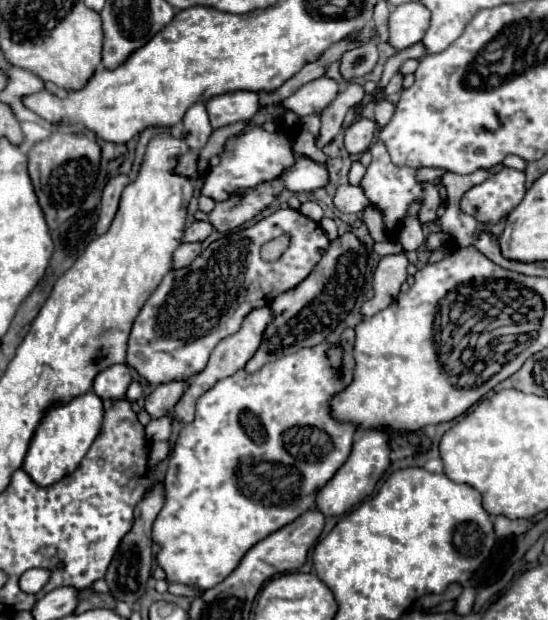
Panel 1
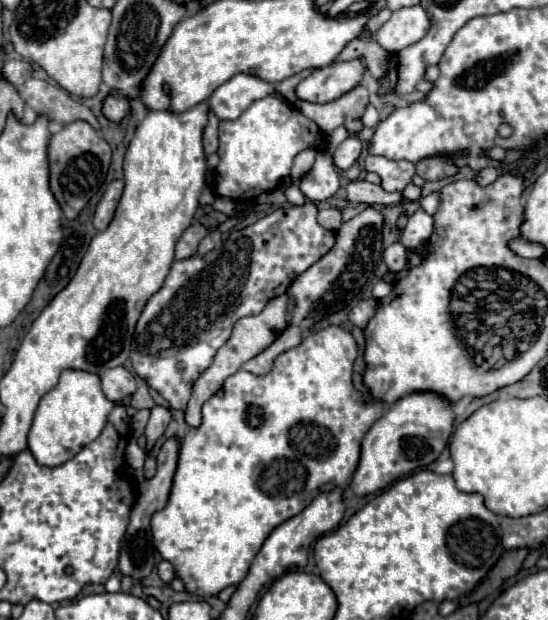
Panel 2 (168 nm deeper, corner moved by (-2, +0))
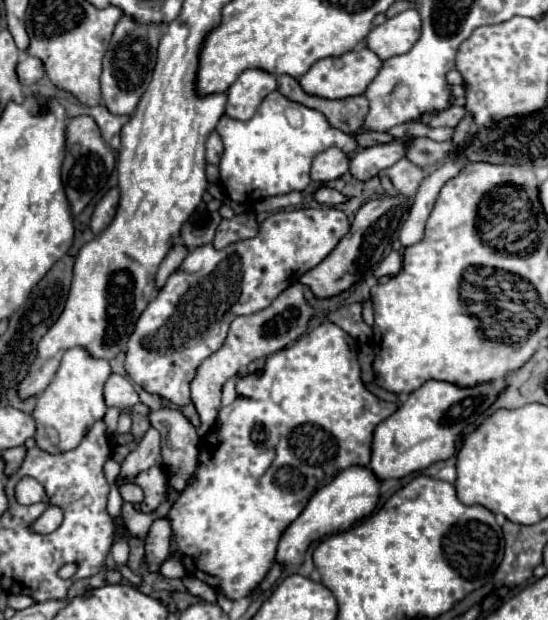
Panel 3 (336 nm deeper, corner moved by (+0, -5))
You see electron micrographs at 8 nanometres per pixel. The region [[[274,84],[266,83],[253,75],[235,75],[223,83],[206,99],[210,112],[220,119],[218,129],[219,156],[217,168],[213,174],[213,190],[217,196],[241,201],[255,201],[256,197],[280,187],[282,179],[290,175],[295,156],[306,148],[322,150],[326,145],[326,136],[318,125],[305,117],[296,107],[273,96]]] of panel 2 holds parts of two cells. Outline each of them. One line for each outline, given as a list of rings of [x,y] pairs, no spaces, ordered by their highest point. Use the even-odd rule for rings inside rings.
[[[235,75],[206,99],[206,105],[220,121],[235,121],[255,101],[272,95],[273,90],[274,84],[253,75]]]
[[[272,95],[255,101],[235,121],[220,121],[218,129],[219,156],[217,168],[213,174],[213,190],[217,196],[233,199],[236,204],[241,201],[255,201],[256,197],[280,187],[282,179],[290,175],[295,156],[306,148],[322,150],[326,145],[326,136],[318,125],[305,117],[296,107]]]

